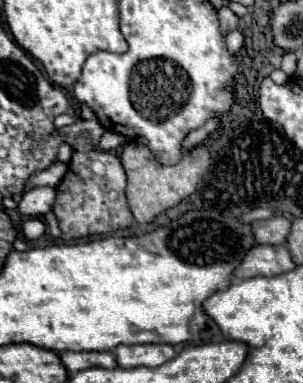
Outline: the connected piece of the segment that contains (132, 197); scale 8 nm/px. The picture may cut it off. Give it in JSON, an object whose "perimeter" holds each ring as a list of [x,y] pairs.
{"perimeter":[[[127,143],[121,153],[121,165],[127,173],[127,201],[133,217],[137,223],[151,223],[159,213],[175,207],[197,189],[209,167],[209,151],[205,147],[197,147],[191,153],[185,153],[177,165],[161,165],[145,145]]]}

